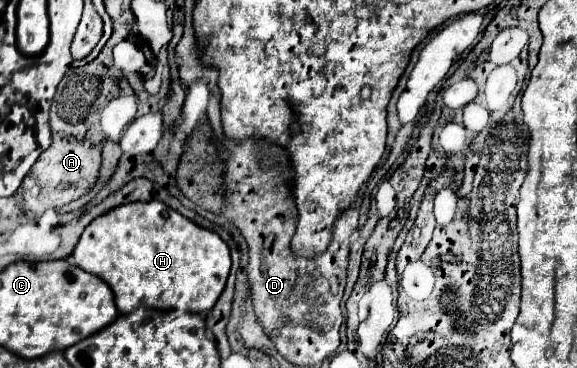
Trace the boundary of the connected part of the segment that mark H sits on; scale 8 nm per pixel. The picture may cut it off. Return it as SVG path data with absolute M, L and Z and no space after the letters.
M161 201L125 203L95 217L81 233L81 239L73 251L73 259L81 269L101 277L111 287L119 313L131 313L131 309L137 307L149 307L163 311L167 319L183 313L197 313L203 317L221 295L231 269L229 247L217 233L195 225Z

